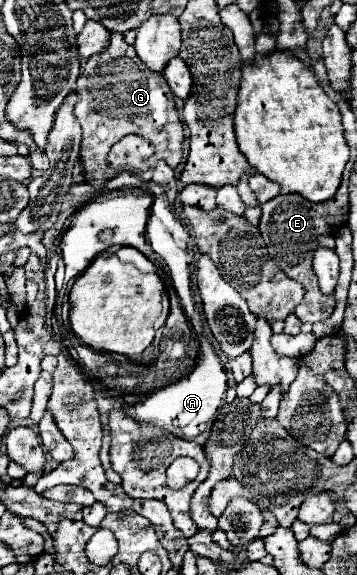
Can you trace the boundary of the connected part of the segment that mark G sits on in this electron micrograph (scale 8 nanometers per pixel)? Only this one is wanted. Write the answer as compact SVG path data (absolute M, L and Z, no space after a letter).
M113 32L109 48L89 58L81 72L81 78L77 80L75 92L79 96L75 116L79 118L83 128L81 164L85 168L85 182L103 186L109 180L109 148L127 134L139 134L155 144L157 160L165 160L173 170L181 164L185 132L175 108L175 96L165 78L157 72L151 72L141 62L135 48L129 46L121 34Z

